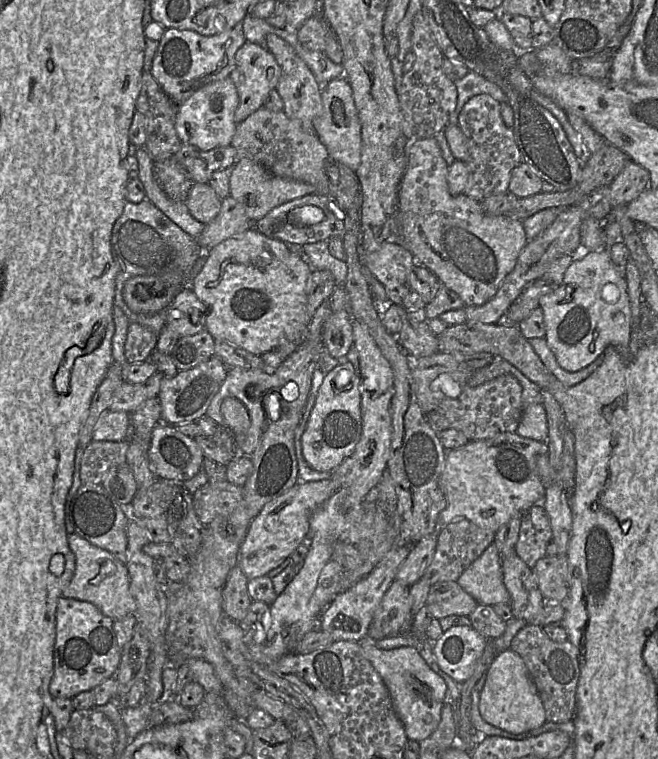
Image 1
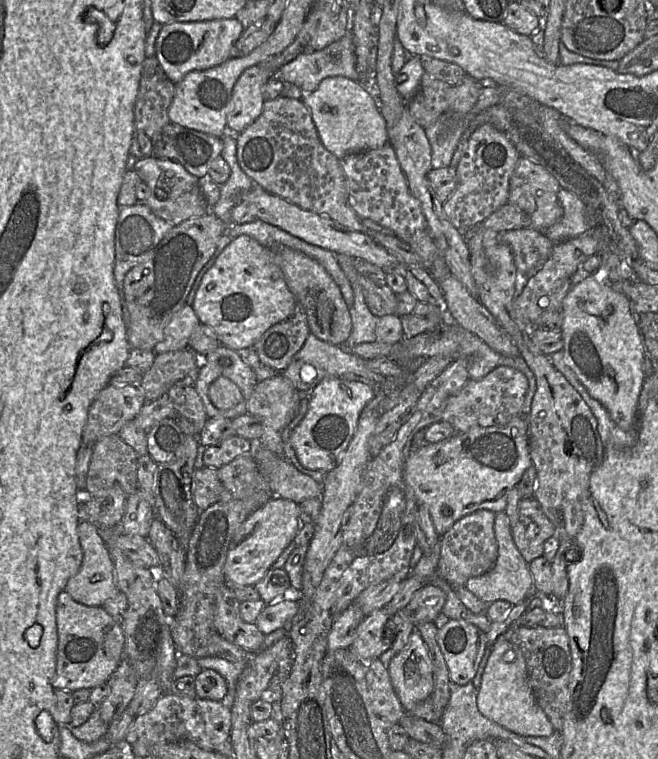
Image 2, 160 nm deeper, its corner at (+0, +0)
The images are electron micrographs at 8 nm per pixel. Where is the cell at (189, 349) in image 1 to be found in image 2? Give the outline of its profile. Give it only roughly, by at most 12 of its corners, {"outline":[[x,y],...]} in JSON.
{"outline":[[190,347],[156,354],[140,382],[146,402],[187,376],[201,357]]}

